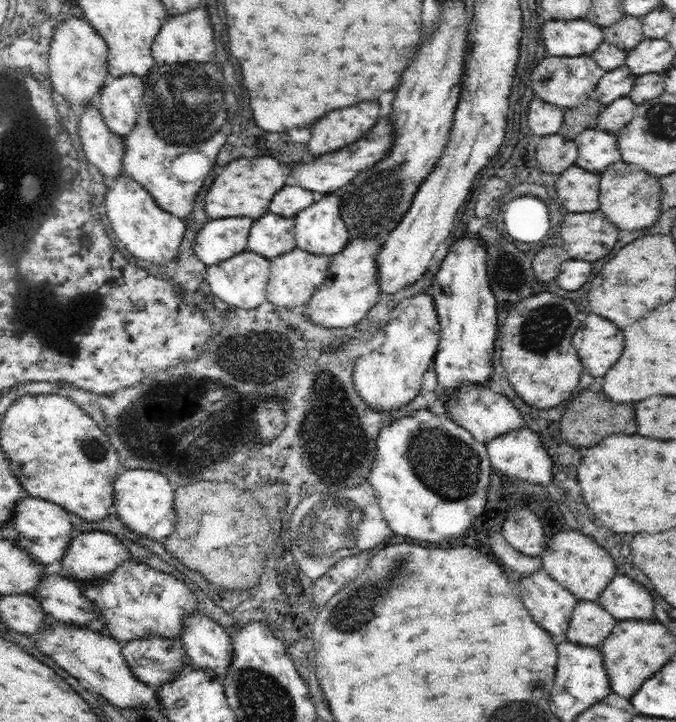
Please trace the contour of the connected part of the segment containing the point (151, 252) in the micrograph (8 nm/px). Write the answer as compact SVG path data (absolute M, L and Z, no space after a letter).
M123 175L108 183L105 196L105 210L112 232L125 245L130 254L150 264L165 264L172 262L178 256L178 248L184 238L184 222L177 216L166 212L158 206L154 197L133 179Z

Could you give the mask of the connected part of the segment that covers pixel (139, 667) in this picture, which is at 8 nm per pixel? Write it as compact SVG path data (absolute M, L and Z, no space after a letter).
M180 636L135 638L126 643L122 653L135 677L154 691L173 679L189 660Z

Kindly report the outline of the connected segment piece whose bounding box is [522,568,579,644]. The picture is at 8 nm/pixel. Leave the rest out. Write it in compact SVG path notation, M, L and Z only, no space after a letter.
M540 568L532 576L522 576L522 600L534 622L552 634L554 644L567 641L570 619L579 601L574 594Z

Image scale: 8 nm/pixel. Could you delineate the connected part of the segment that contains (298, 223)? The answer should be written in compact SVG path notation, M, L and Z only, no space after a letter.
M318 198L310 208L305 208L295 216L295 245L306 252L325 254L332 258L338 252L342 252L349 241L348 229L340 214L339 198Z

